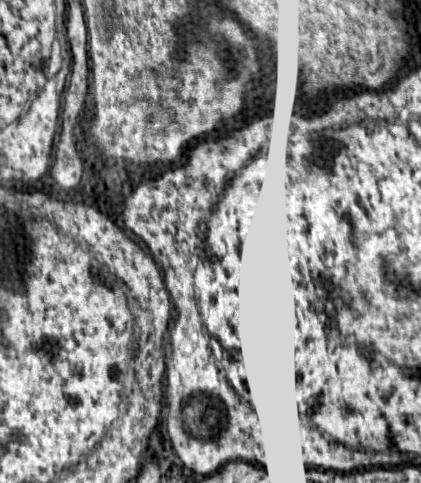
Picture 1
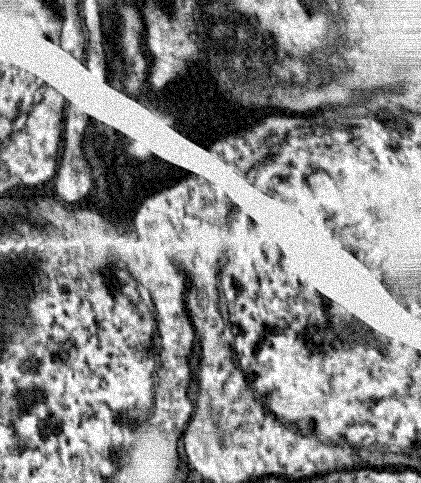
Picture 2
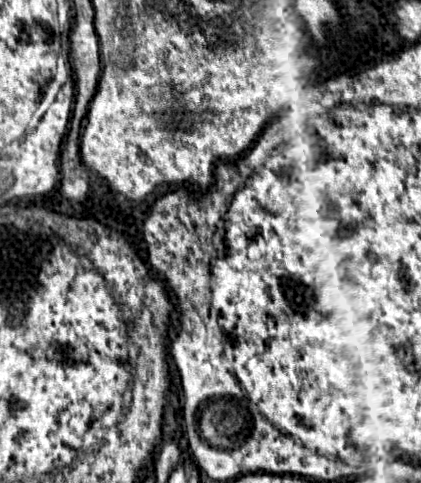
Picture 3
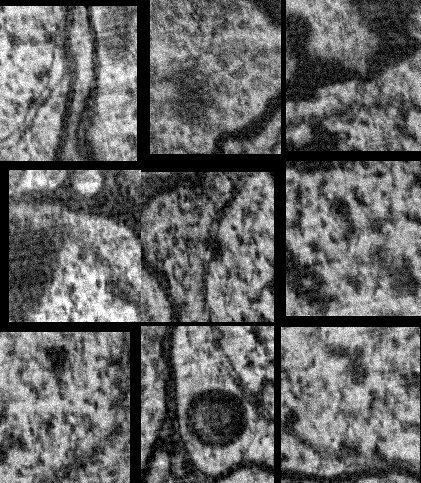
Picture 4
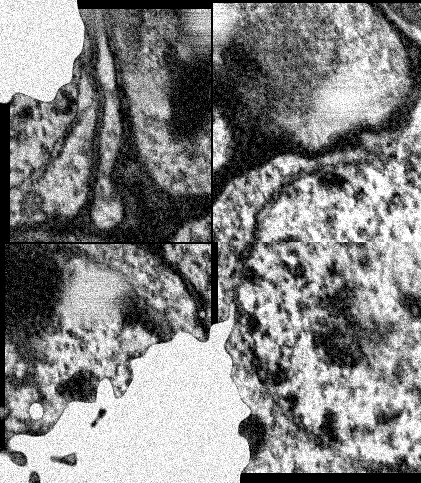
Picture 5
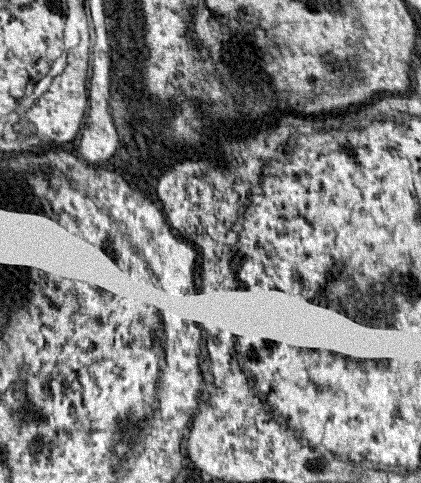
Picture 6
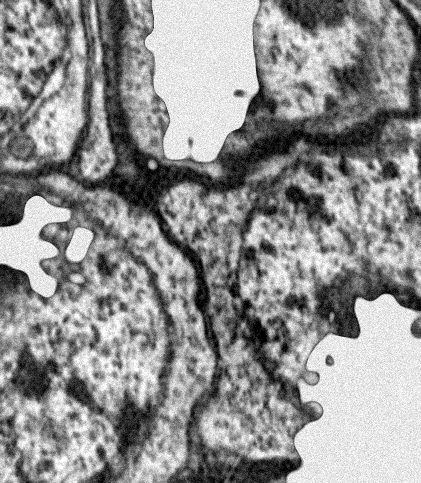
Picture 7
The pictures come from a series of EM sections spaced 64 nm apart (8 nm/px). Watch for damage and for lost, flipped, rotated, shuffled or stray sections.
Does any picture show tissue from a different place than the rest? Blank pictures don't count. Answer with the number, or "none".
none

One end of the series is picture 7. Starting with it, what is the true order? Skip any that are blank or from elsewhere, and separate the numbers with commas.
7, 6, 2, 5, 1, 4, 3

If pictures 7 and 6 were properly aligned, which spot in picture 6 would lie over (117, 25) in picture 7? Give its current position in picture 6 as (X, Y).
(120, 9)

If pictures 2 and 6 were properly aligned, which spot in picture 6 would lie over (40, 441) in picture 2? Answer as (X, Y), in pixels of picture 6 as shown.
(31, 462)

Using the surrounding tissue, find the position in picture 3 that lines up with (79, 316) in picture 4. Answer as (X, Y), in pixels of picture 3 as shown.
(73, 316)

